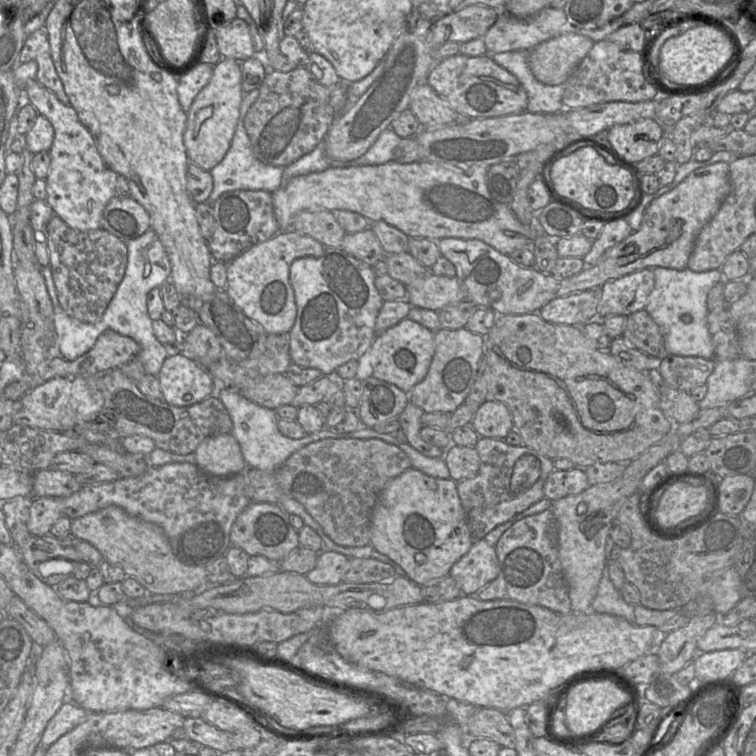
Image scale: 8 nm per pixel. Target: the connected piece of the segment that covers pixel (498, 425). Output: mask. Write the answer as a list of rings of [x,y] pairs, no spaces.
[[[487,399],[476,411],[471,426],[480,437],[505,439],[513,430],[513,418],[504,403]]]

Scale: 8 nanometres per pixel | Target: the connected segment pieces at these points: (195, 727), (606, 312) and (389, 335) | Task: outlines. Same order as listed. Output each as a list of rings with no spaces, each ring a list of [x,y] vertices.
[[[186,717],[183,728],[191,741],[209,746],[219,753],[232,750],[229,734],[216,728],[203,718]]]
[[[646,268],[606,282],[600,288],[597,317],[628,317],[645,309],[654,289],[653,269]]]
[[[406,317],[373,340],[369,348],[372,376],[409,394],[412,388],[425,378],[434,353],[434,332]]]

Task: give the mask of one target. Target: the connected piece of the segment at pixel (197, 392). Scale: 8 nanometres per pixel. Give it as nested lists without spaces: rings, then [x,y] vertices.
[[[180,351],[165,358],[157,377],[164,401],[174,406],[196,404],[218,390],[209,371]]]

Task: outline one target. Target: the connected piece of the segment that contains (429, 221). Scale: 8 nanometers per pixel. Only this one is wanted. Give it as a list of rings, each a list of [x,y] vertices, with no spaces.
[[[390,161],[379,165],[367,165],[367,166],[351,166],[351,167],[330,167],[320,172],[313,172],[306,175],[296,176],[289,180],[284,187],[279,187],[272,193],[273,209],[276,220],[279,225],[280,231],[292,230],[292,222],[295,216],[301,211],[334,211],[345,210],[358,213],[365,217],[369,222],[384,221],[387,224],[396,227],[409,238],[425,238],[433,241],[438,241],[443,238],[460,238],[460,239],[478,239],[493,247],[504,255],[509,255],[511,252],[517,249],[532,249],[535,239],[539,236],[546,235],[543,227],[537,221],[536,214],[534,215],[534,221],[532,225],[523,225],[514,215],[510,206],[500,203],[493,199],[490,195],[486,185],[486,175],[488,167],[484,166],[468,166],[461,168],[453,168],[448,165],[442,165],[440,163],[434,163],[429,161],[417,161],[408,164],[401,164],[396,161]]]

